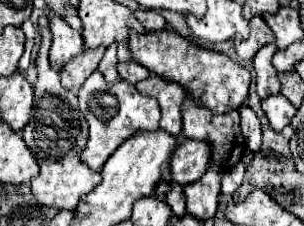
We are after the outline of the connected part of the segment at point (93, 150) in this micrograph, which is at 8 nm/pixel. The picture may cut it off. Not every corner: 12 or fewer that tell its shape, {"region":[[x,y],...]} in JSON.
{"region":[[95,71],[81,85],[89,123],[81,153],[99,171],[137,129],[155,131],[161,111],[125,79]]}

